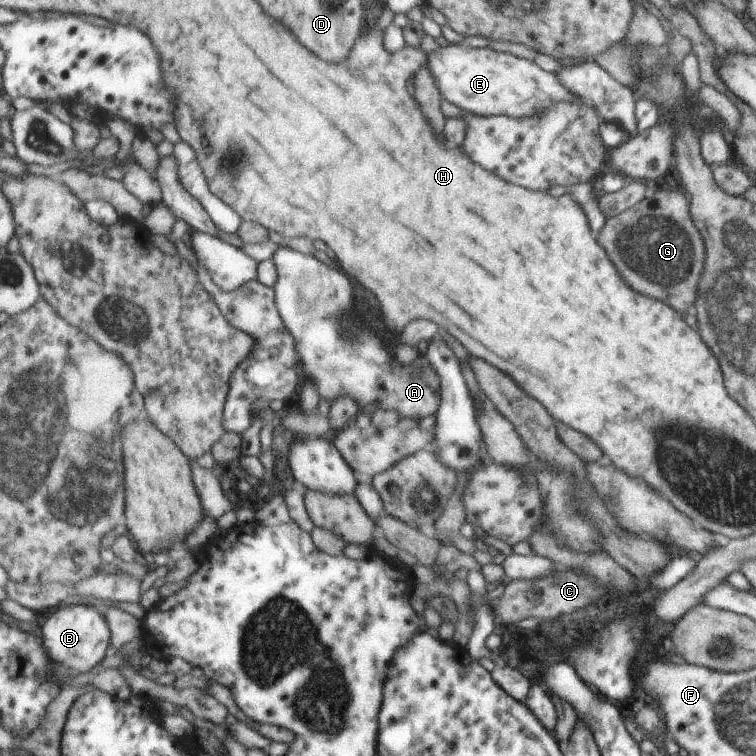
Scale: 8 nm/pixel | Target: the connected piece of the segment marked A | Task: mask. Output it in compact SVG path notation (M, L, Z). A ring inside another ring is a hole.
M280 246L273 258L278 270L277 281L273 286L276 292L276 305L289 332L295 337L299 356L303 360L305 377L315 384L319 390L319 398L335 403L349 396L359 408L375 401L381 410L395 410L399 418L416 421L434 415L441 406L439 378L435 370L429 366L425 355L418 356L407 366L397 364L395 356L390 353L389 342L385 342L385 338L379 340L375 334L369 332L369 326L357 322L357 318L353 316L353 308L349 306L351 284L341 270L329 268L312 254L303 254L293 248Z

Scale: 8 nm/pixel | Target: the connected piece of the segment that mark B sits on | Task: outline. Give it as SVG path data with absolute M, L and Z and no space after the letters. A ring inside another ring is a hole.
M78 604L65 606L59 610L50 611L42 620L43 646L55 664L67 670L77 670L78 674L91 672L99 667L112 652L111 629L103 613L98 609Z

